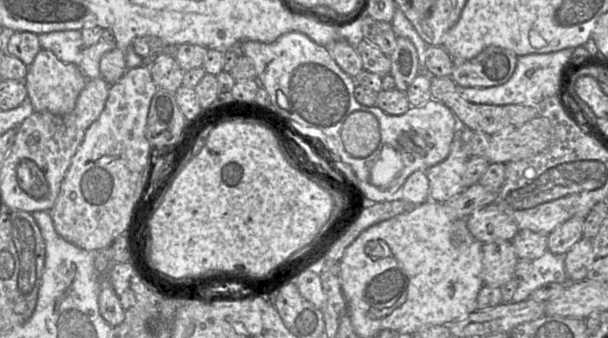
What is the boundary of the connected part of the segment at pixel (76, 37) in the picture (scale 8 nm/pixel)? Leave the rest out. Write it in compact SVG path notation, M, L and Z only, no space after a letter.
M81 30L42 33L38 38L43 49L52 51L63 62L75 64L87 80L101 78L100 59L116 47L115 40L100 40L95 45L86 46Z

